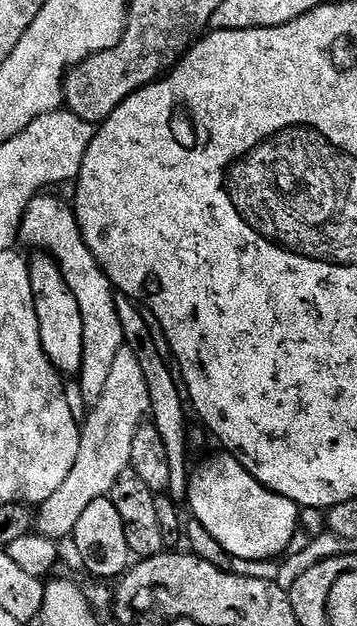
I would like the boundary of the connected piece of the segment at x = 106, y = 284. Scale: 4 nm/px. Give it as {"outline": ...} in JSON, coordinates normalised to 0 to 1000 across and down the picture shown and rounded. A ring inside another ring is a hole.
{"outline":[[[106,310],[76,324],[64,353],[56,356],[50,382],[62,388],[90,390],[112,404],[143,407],[162,422],[193,463],[204,463],[204,476],[216,476],[216,489],[227,489],[227,514],[238,521],[238,537],[227,591],[216,597],[216,607],[235,647],[252,649],[283,636],[283,628],[294,625],[294,610],[305,605],[305,589],[317,585],[317,572],[328,572],[328,559],[350,553],[339,508],[328,508],[322,487],[328,468],[305,442],[261,412],[249,393],[238,393],[207,331],[190,321],[185,326],[154,313],[132,312],[137,310]]]}

